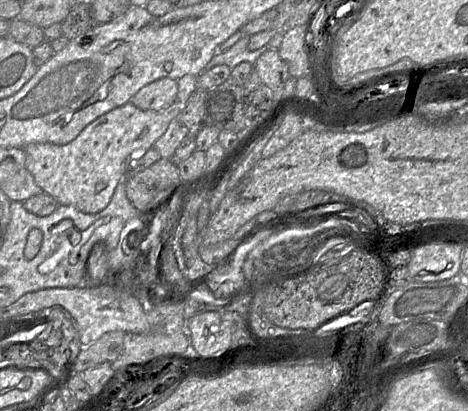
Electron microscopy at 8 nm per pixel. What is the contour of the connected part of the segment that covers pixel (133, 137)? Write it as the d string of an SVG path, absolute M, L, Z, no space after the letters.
M177 95L171 106L158 111L141 110L128 102L98 117L66 145L26 145L23 148L26 168L42 192L53 197L59 205L72 206L85 214L99 213L109 205L117 185L125 181L128 160L153 147L182 110L183 104L177 102Z

